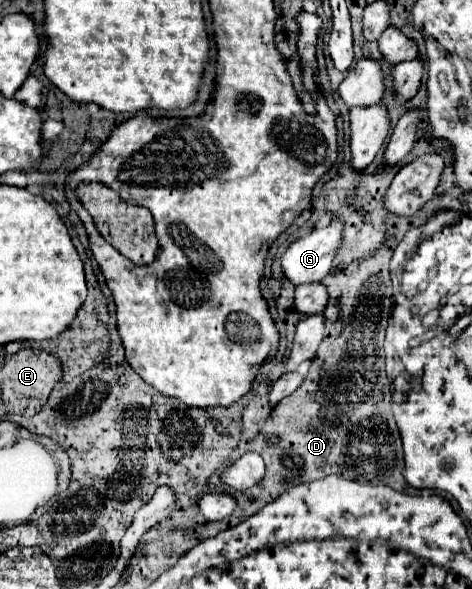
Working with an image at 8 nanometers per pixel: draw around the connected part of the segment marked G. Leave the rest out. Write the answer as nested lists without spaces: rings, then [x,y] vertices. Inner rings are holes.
[[[334,217],[326,227],[312,229],[294,241],[282,255],[282,271],[294,283],[320,281],[330,273],[332,261],[344,241],[344,221]]]

